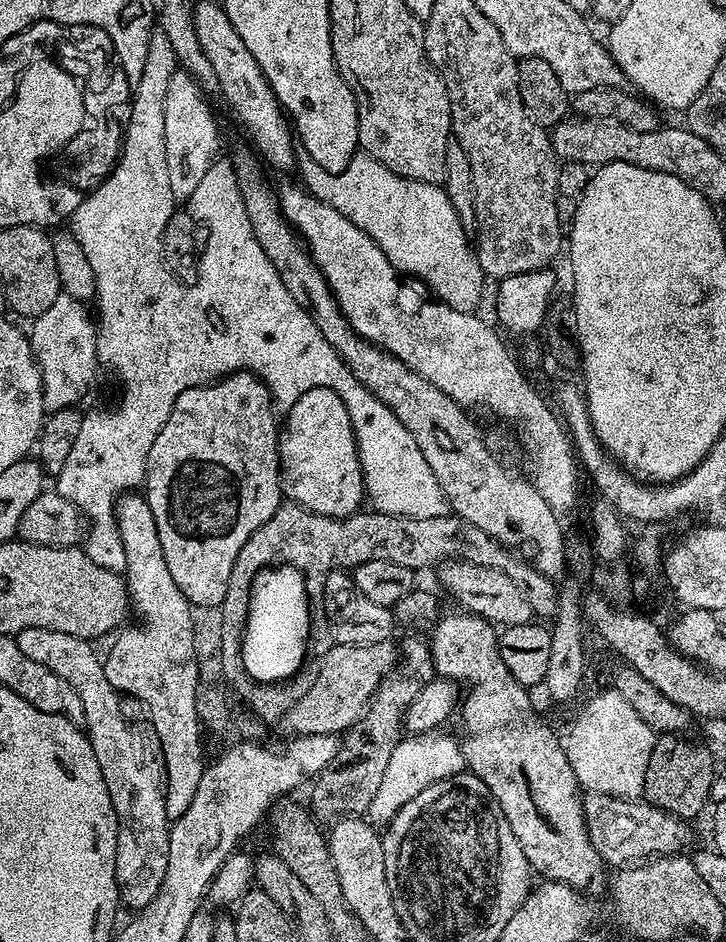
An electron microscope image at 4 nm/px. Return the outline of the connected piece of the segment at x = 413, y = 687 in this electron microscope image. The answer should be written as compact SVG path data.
M412 634L408 640L408 653L399 657L398 663L392 671L385 673L383 680L376 686L376 693L368 703L363 716L343 733L339 754L321 770L315 777L312 788L313 813L321 812L324 816L341 814L367 813L370 802L374 802L374 794L378 785L382 783L382 774L386 774L386 765L390 762L390 754L400 745L404 715L424 685L430 683L437 675L432 665L432 653L427 639Z

